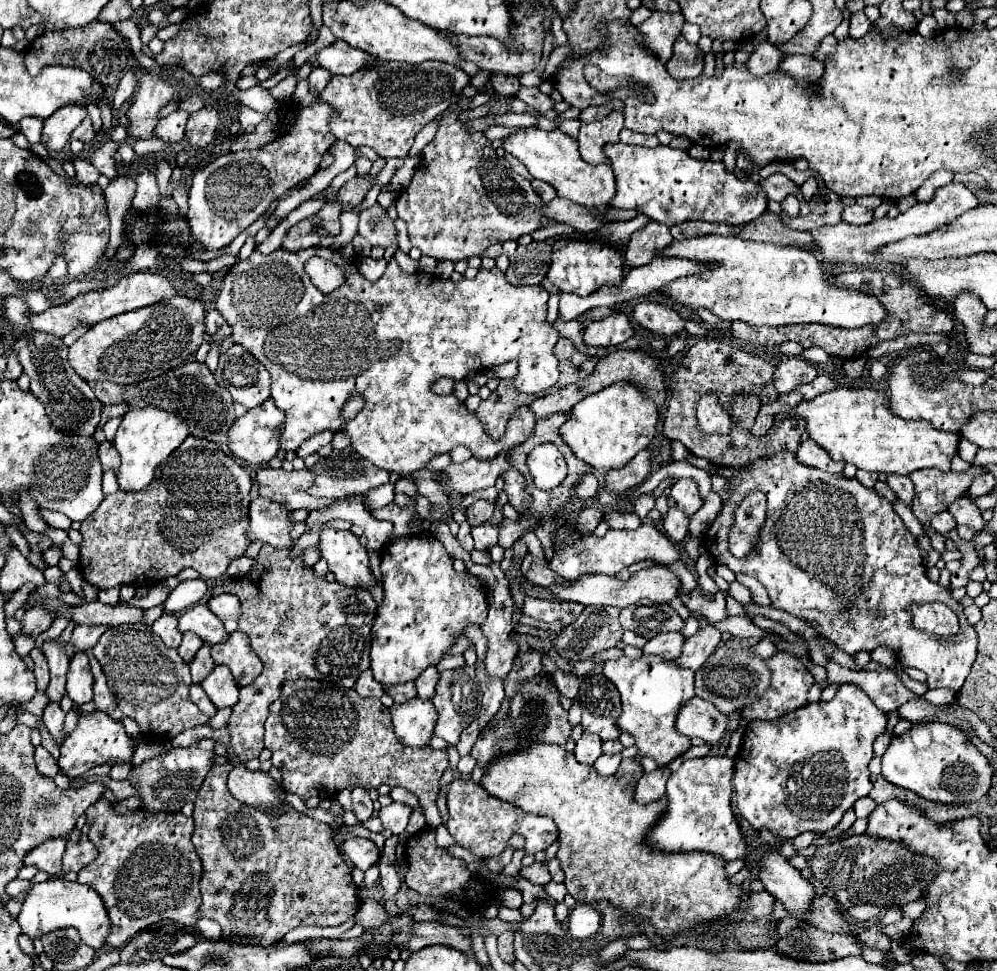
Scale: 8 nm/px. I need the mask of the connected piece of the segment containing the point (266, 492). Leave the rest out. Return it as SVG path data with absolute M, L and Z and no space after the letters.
M261 467L255 473L255 479L259 483L259 495L285 505L291 511L293 509L311 511L311 509L323 509L333 505L333 501L321 499L321 507L319 507L319 499L309 493L309 487L315 483L315 473L311 473L309 469L285 471L283 467L279 469Z

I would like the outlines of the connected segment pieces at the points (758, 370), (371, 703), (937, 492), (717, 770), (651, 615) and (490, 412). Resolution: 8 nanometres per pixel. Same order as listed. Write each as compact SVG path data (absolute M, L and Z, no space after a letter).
M701 339L697 341L681 361L679 369L671 375L671 393L665 407L665 423L663 433L667 439L681 441L695 457L707 459L715 467L729 467L729 465L749 465L755 459L771 457L779 451L791 451L797 453L801 445L801 433L805 429L803 419L783 419L781 425L773 425L767 435L755 437L749 429L741 427L735 417L731 417L731 431L727 435L719 433L703 433L697 427L697 403L705 393L715 393L719 399L719 405L725 413L729 413L731 405L735 405L733 397L739 391L755 391L761 405L775 401L779 393L773 385L775 365L759 355L747 353L743 349L735 349L729 343L723 343L719 339Z
M315 679L287 681L283 685L281 697L269 707L269 717L265 721L265 747L273 753L271 761L275 767L279 767L283 775L281 785L287 793L295 793L301 799L333 799L337 795L335 791L341 791L345 787L353 789L355 785L361 785L365 789L377 789L381 783L387 783L389 787L405 787L419 799L427 825L441 825L441 815L435 801L439 795L439 779L449 767L447 753L431 749L427 745L415 749L409 745L401 745L393 733L389 709L379 699L365 699L355 689L345 689L337 685L331 687Z
M971 467L971 471L965 473L943 473L939 469L919 469L911 473L909 477L915 485L911 509L921 525L927 525L931 529L931 515L945 511L947 505L955 501L955 497L967 493L973 477L981 473L981 467Z
M707 755L683 761L667 781L667 809L657 823L651 825L647 845L661 853L703 851L719 855L725 861L741 859L745 855L745 841L731 811L731 777L733 759L729 757Z
M637 601L621 611L621 627L629 629L645 639L651 639L659 633L681 631L685 621L669 603L653 603L653 601Z
M499 381L499 387L489 395L487 401L483 401L477 409L477 415L483 428L493 439L498 439L507 426L509 415L519 407L527 405L529 401L535 401L539 395L525 395L519 393L513 387L513 381Z

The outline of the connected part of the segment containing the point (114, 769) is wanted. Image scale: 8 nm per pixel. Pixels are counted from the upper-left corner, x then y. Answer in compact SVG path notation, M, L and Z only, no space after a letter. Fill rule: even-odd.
M125 763L122 765L115 764L111 767L109 777L115 781L121 781L128 777L129 772L132 769L131 763Z

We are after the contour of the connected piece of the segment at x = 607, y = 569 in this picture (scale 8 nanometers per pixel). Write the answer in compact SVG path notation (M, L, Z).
M643 523L635 531L609 529L603 537L595 537L595 535L579 537L577 533L567 533L567 545L555 547L555 553L553 553L553 559L549 561L549 567L565 579L577 579L579 575L585 575L585 573L615 575L621 569L625 569L633 563L645 561L645 559L649 559L653 563L661 563L661 565L671 565L671 563L681 559L681 553L679 553L679 547L665 533L661 533L655 525Z

